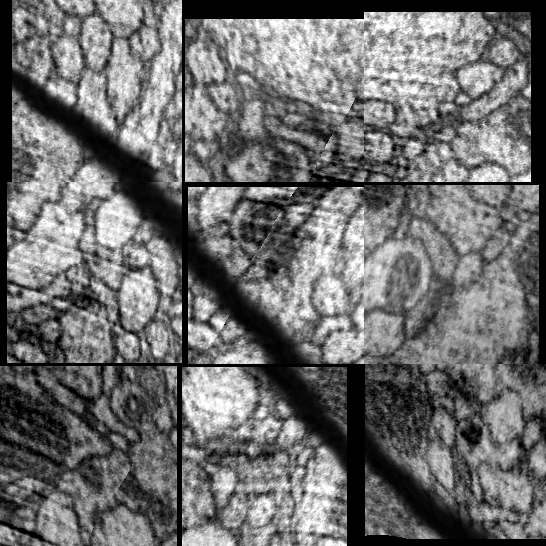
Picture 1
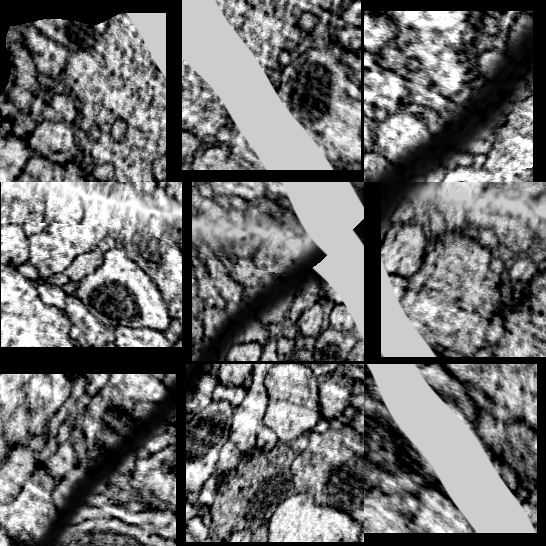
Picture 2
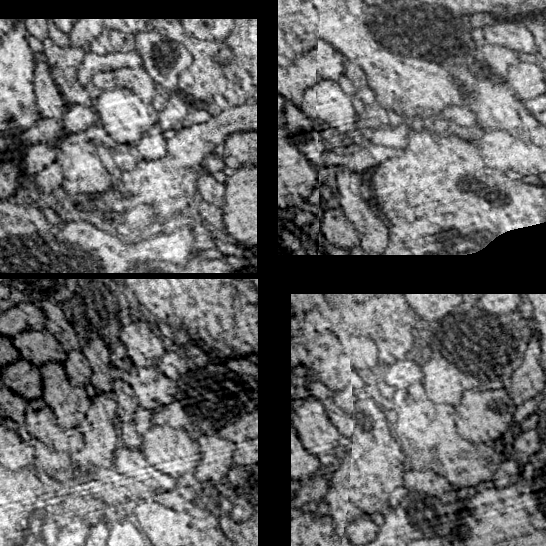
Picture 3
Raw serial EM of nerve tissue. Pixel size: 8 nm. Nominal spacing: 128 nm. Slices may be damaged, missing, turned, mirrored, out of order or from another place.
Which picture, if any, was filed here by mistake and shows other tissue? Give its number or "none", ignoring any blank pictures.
none

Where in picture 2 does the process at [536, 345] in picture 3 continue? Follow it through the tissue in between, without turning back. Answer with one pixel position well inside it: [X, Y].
[8, 240]

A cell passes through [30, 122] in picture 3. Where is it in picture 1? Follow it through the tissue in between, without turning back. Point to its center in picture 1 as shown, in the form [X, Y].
[51, 247]

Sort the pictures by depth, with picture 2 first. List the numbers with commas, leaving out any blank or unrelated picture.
2, 1, 3

